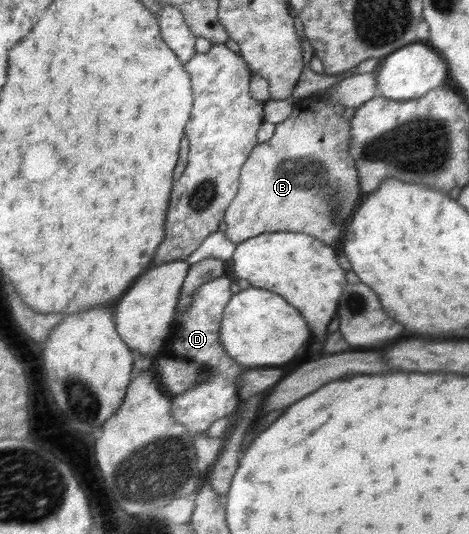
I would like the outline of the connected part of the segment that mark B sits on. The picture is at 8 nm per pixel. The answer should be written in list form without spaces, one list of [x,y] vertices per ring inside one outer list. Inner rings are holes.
[[[332,86],[324,94],[296,101],[292,114],[275,127],[272,138],[258,144],[246,159],[241,167],[238,191],[223,217],[227,225],[224,233],[230,241],[239,244],[263,233],[285,231],[306,233],[333,247],[343,239],[343,231],[363,194],[360,195],[353,157],[348,153],[350,122],[343,120],[347,109],[327,101],[331,89]]]

